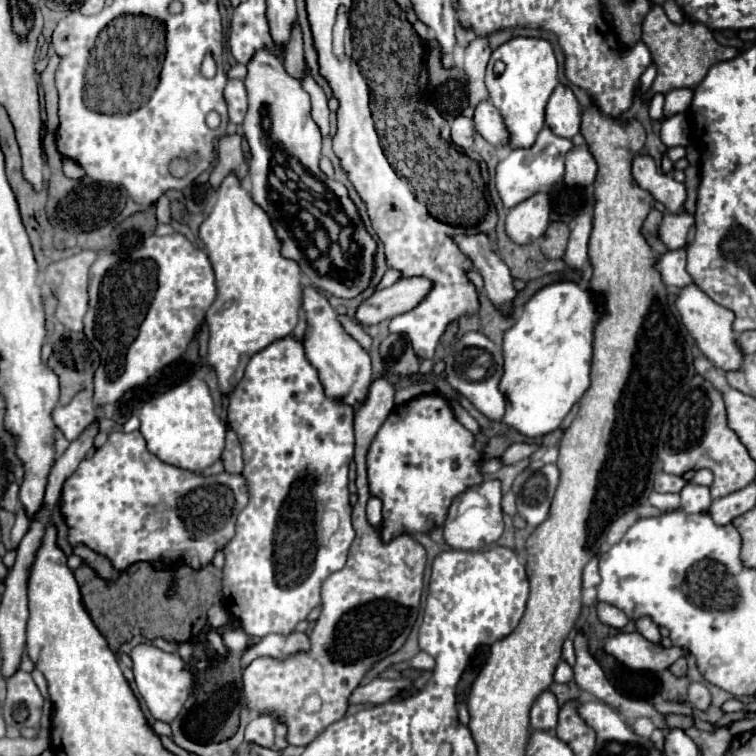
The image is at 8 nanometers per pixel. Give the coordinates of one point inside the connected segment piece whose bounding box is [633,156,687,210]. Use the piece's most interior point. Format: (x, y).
(662, 187)

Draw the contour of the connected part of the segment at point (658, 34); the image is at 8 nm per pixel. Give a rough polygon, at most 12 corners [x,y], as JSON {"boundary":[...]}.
{"boundary":[[661,6],[643,22],[657,76],[651,94],[697,88],[739,54],[699,22],[673,24]]}

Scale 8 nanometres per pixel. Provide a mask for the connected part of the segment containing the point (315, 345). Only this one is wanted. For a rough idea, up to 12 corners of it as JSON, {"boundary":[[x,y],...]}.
{"boundary":[[303,286],[305,358],[325,394],[353,408],[371,384],[367,350],[327,296]]}

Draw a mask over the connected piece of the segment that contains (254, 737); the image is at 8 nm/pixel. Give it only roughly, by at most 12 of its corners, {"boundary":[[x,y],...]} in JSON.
{"boundary":[[257,716],[245,730],[247,744],[271,748],[273,718]]}

